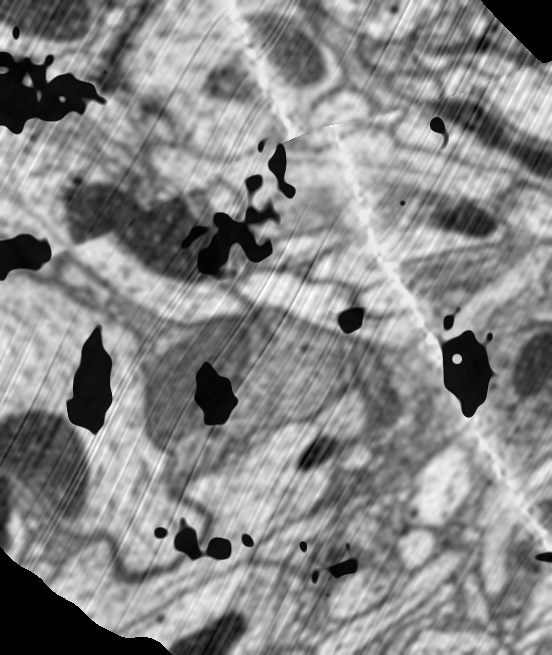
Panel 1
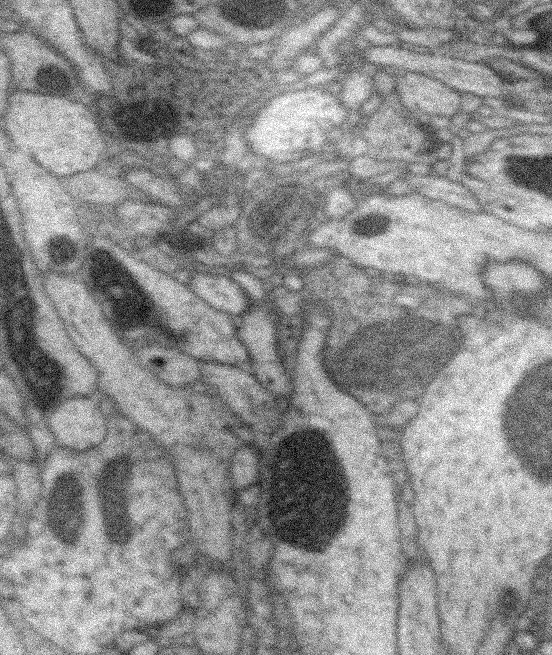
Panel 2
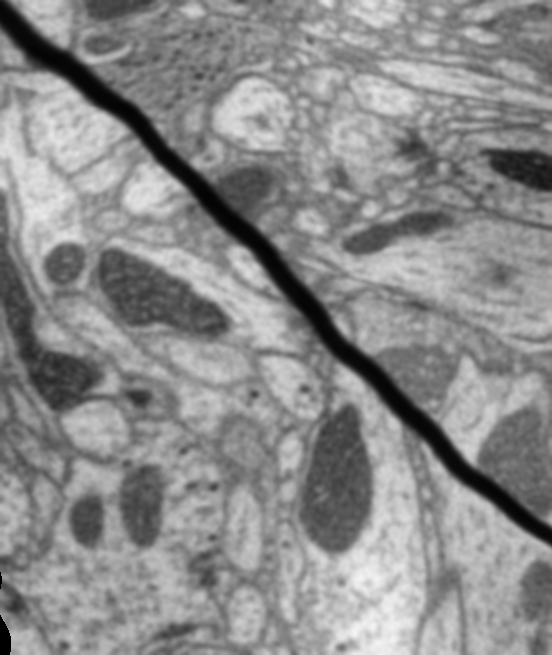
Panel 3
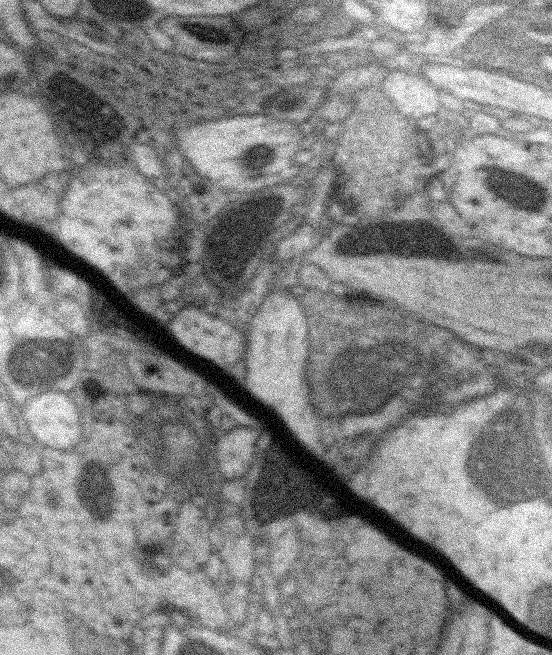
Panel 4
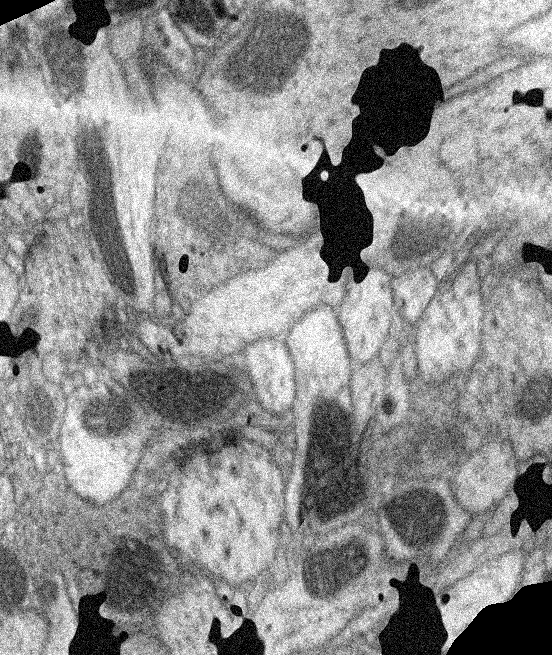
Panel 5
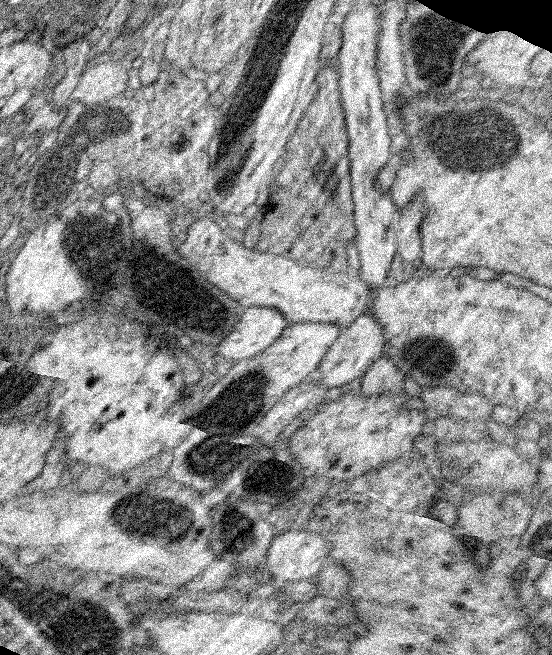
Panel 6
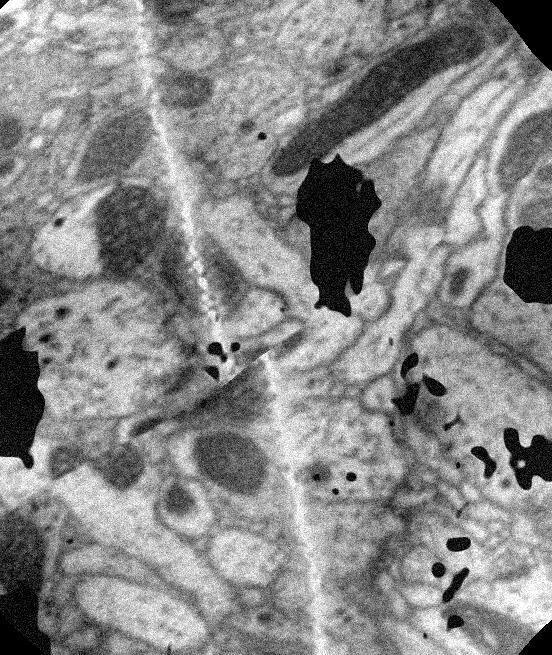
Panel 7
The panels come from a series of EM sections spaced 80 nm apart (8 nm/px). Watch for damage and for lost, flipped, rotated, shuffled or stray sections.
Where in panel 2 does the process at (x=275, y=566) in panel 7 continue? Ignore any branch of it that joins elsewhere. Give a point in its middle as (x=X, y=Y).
(x=76, y=420)

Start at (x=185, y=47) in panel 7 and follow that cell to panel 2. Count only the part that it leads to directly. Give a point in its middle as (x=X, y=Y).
(x=421, y=94)

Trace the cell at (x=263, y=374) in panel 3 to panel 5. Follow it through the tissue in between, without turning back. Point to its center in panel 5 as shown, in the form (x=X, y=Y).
(x=367, y=310)

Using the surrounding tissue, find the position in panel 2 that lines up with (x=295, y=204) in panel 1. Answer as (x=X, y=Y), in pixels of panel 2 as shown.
(x=196, y=416)

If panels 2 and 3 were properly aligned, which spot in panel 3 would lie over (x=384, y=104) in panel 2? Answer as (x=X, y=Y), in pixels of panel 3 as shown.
(x=337, y=109)

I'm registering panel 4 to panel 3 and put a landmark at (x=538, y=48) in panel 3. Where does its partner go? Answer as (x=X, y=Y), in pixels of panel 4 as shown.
(x=542, y=45)

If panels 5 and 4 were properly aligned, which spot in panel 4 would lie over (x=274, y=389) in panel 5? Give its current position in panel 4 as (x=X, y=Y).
(x=204, y=336)

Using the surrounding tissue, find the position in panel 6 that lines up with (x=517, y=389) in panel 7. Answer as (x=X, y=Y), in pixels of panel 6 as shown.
(x=494, y=298)

